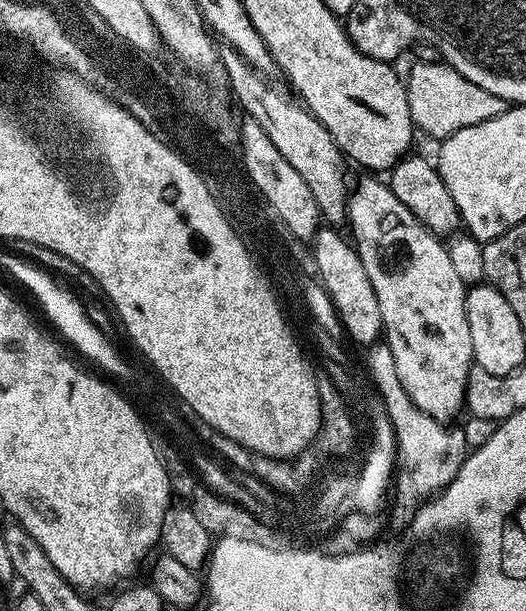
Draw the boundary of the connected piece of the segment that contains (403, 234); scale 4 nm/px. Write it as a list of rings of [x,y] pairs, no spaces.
[[[362,176],[358,187],[353,187],[348,198],[348,222],[354,225],[352,245],[358,251],[372,280],[372,292],[380,300],[380,316],[384,331],[384,344],[392,352],[396,364],[396,376],[408,392],[408,396],[428,416],[439,420],[454,420],[458,409],[463,409],[466,400],[466,385],[470,367],[475,365],[472,352],[472,332],[468,332],[466,315],[467,283],[456,276],[452,269],[449,249],[443,239],[416,220],[400,200],[390,191],[389,185],[378,176]]]

